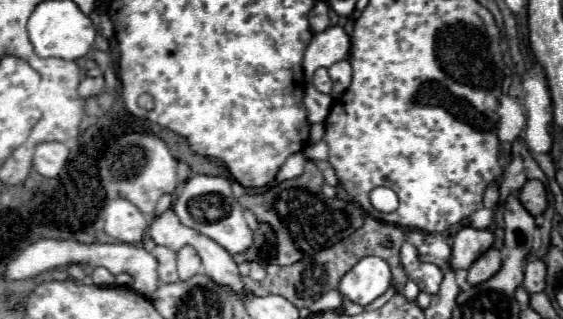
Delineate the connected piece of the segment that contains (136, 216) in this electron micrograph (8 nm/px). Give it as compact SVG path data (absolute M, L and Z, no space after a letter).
M113 200L105 206L105 232L117 242L137 244L147 230L147 216L129 200Z

